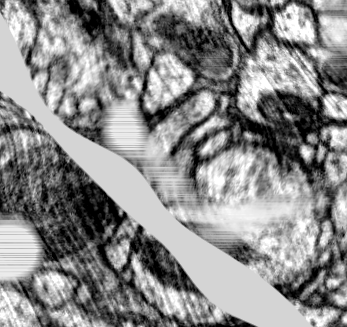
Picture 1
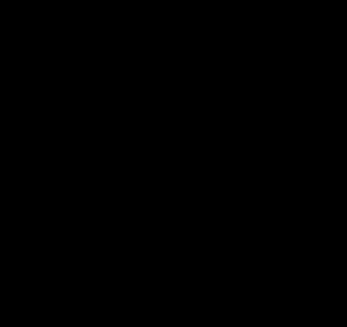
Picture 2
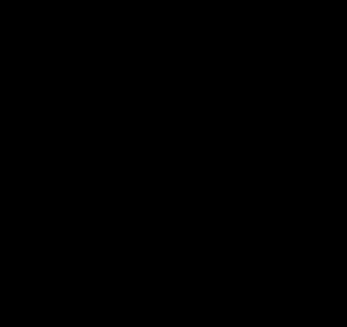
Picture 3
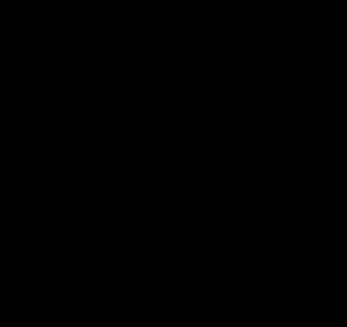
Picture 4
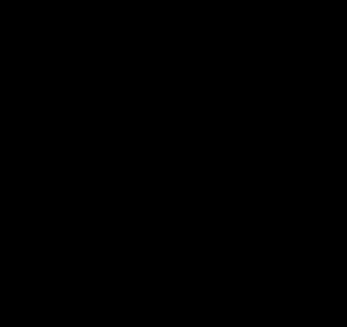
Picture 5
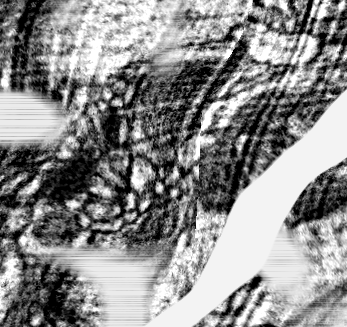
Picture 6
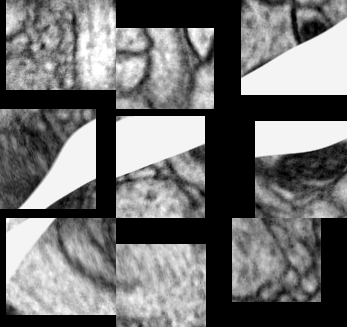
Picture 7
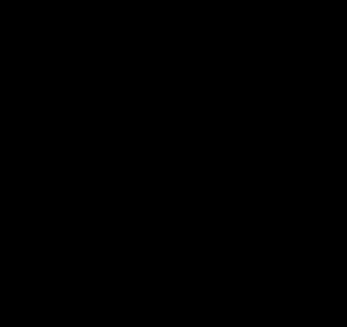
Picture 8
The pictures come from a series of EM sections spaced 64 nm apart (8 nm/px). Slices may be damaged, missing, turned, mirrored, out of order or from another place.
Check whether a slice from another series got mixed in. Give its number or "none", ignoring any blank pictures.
6

